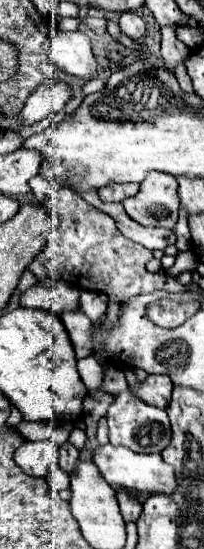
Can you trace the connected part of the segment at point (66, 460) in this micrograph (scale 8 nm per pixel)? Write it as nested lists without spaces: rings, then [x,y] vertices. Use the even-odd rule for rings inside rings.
[[[64,442],[60,446],[60,460],[58,460],[60,468],[70,476],[72,470],[74,470],[74,466],[76,466],[76,462],[78,462],[78,450],[70,442]]]

